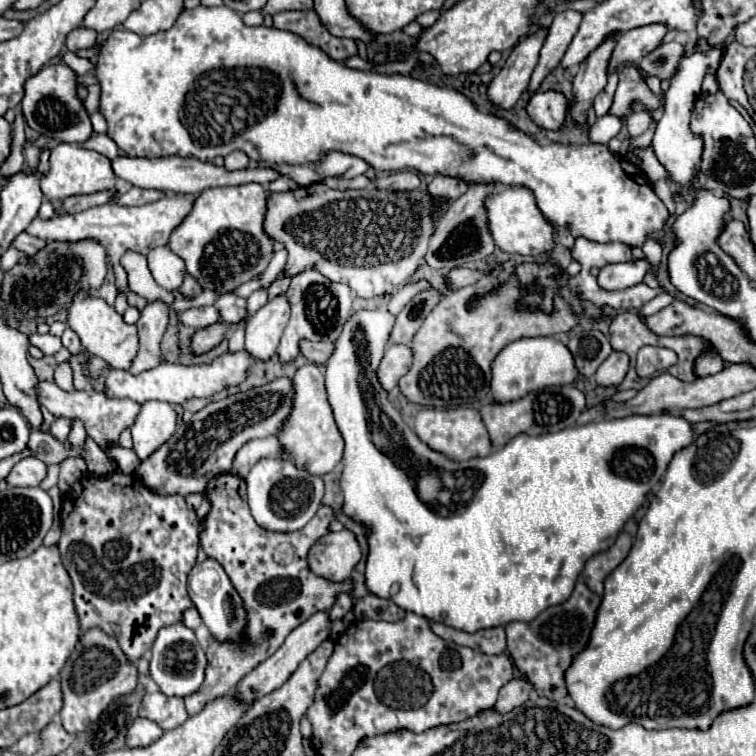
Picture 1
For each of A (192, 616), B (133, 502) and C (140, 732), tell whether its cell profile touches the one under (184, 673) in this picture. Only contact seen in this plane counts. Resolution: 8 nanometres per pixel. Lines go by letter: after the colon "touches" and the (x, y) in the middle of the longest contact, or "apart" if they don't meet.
A: touches (187, 626)
B: touches (159, 630)
C: apart

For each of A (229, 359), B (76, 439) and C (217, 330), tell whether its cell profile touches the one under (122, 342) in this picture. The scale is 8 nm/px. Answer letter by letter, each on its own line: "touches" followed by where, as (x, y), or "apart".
A: touches (120, 368)
B: apart
C: apart

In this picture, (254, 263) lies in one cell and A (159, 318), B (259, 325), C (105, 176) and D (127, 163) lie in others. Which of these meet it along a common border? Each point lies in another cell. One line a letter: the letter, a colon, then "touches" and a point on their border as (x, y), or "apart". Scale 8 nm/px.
A: apart
B: apart
C: apart
D: touches (232, 186)

